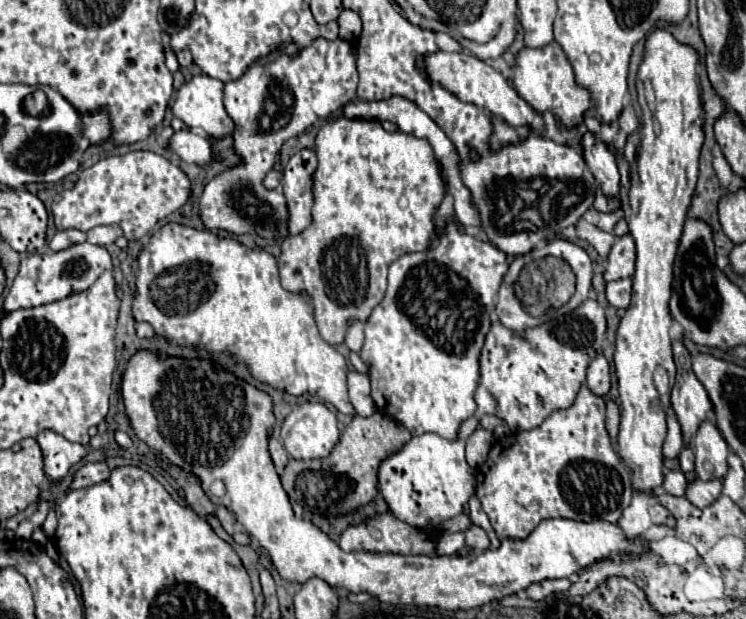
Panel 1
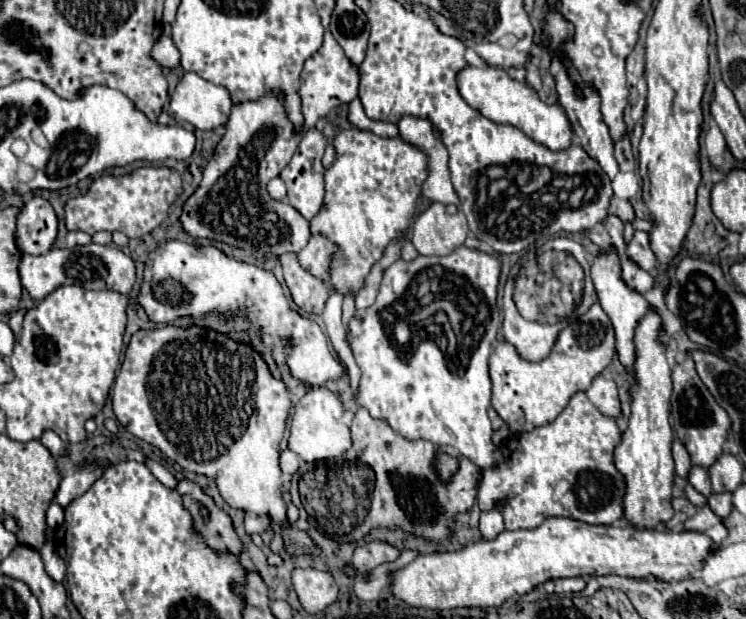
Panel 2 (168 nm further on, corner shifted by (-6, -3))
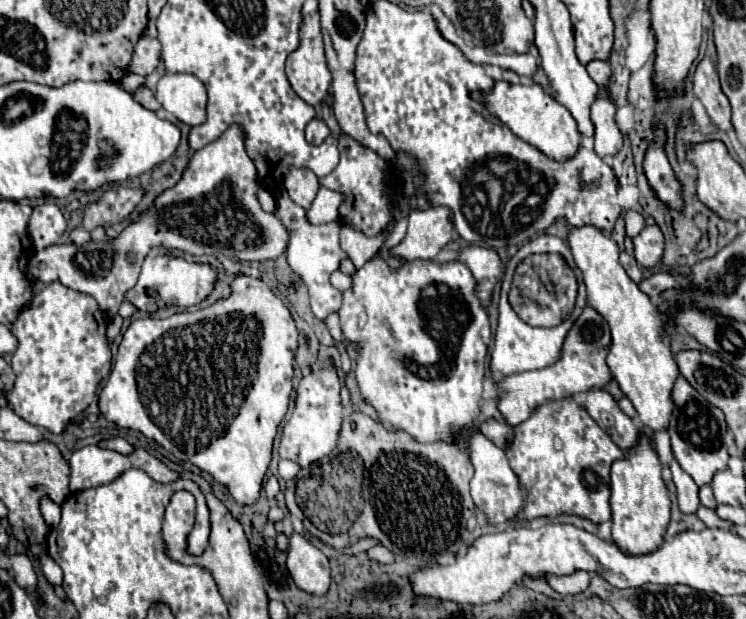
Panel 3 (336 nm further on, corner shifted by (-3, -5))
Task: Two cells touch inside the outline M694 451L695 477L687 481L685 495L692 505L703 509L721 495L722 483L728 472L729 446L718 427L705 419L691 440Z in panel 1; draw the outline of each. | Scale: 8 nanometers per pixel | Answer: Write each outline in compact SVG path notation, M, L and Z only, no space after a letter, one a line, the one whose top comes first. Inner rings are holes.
M705 419L691 440L694 451L695 476L702 481L723 479L728 472L729 446L718 427Z
M697 476L693 480L687 481L685 495L692 505L703 509L712 505L718 496L721 495L722 483L720 479L710 479L710 481L702 481Z

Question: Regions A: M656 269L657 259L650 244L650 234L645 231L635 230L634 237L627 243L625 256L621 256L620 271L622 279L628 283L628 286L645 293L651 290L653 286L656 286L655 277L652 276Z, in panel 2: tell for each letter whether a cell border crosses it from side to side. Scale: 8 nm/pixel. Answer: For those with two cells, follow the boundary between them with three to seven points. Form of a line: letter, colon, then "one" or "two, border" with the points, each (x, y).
A: two, border (625, 256), (629, 256), (651, 274)

